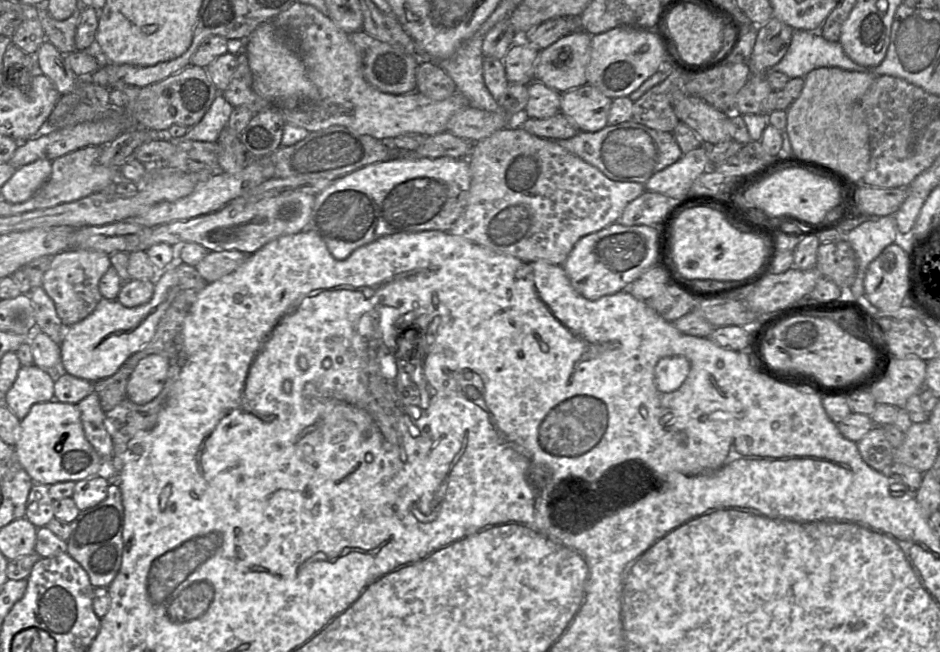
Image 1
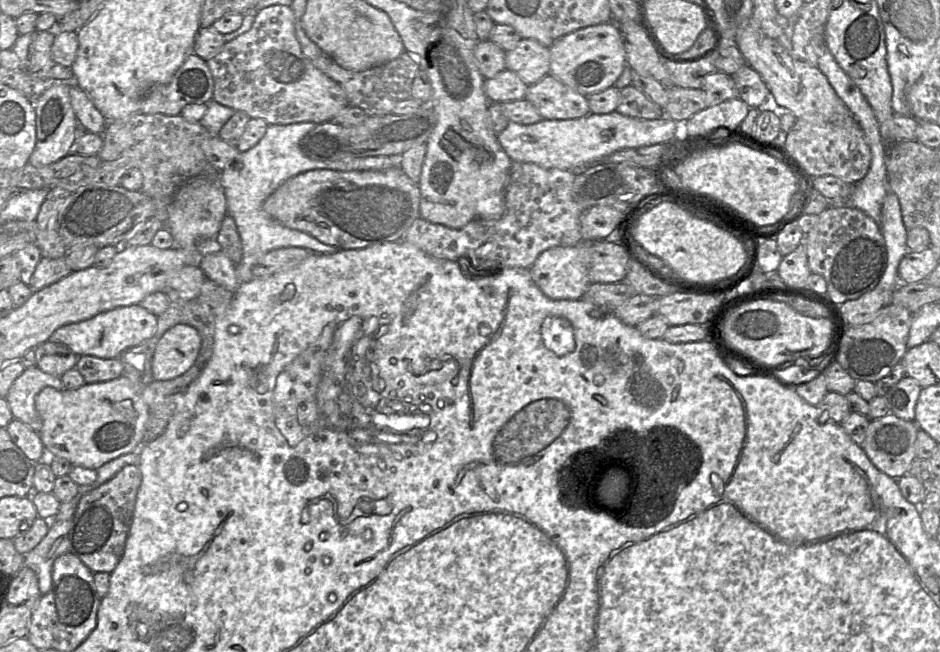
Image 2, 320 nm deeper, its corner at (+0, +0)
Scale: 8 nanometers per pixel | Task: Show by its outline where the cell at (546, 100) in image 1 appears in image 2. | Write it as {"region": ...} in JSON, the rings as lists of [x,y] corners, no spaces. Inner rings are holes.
{"region":[[[505,69],[494,78],[485,79],[484,90],[490,102],[525,99],[528,85],[513,71]]]}

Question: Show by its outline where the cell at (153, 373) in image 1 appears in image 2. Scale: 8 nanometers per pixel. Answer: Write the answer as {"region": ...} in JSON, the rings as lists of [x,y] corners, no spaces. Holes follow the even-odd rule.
{"region":[[[177,324],[167,330],[154,352],[154,380],[168,381],[186,373],[197,360],[200,349],[201,336],[194,327]]]}

